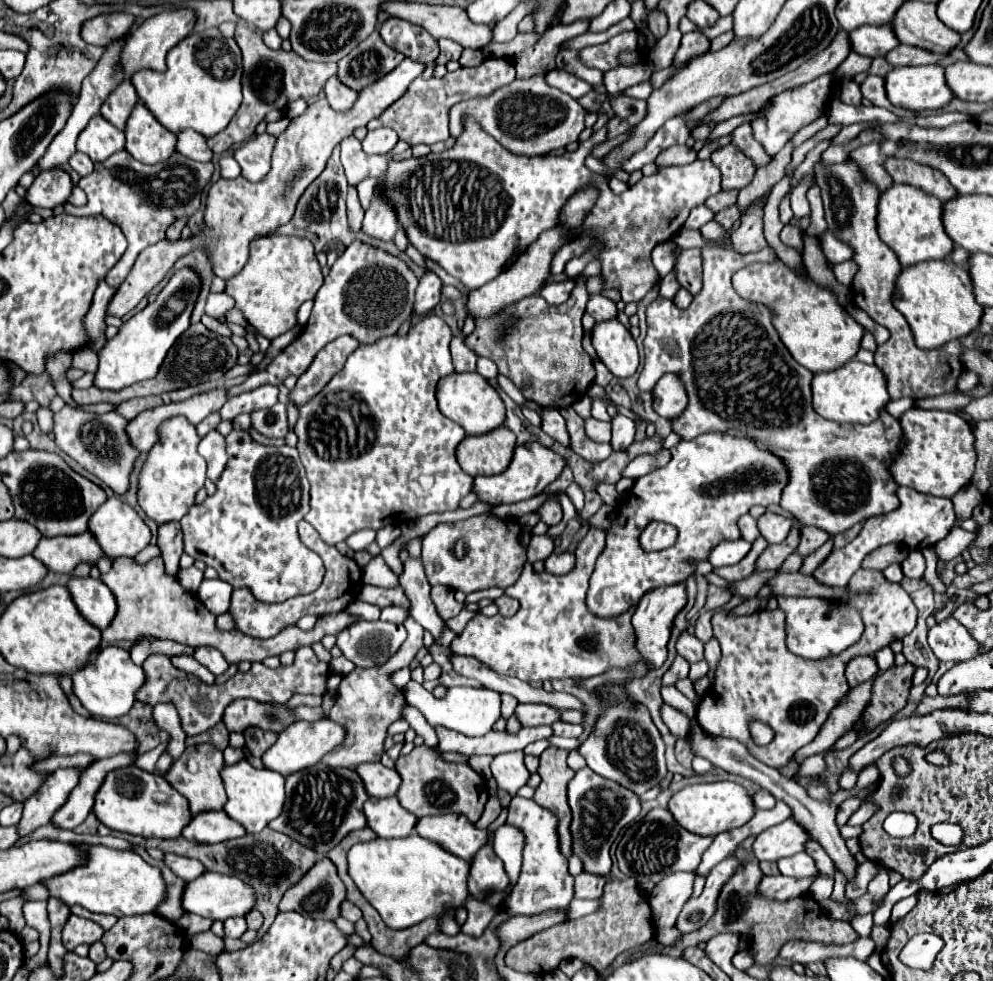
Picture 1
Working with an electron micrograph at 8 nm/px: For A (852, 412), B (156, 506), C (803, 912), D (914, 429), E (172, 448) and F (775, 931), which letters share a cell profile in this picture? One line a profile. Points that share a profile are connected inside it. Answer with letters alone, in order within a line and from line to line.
A
B E
C F
D

